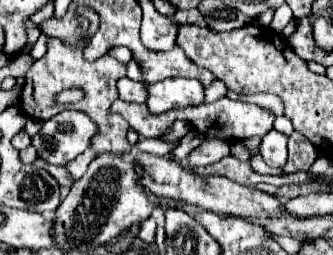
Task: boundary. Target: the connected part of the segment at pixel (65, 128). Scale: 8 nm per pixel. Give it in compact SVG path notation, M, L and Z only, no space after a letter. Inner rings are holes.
M67 109L45 121L31 145L37 149L37 157L49 165L67 165L89 147L95 129L85 113Z

